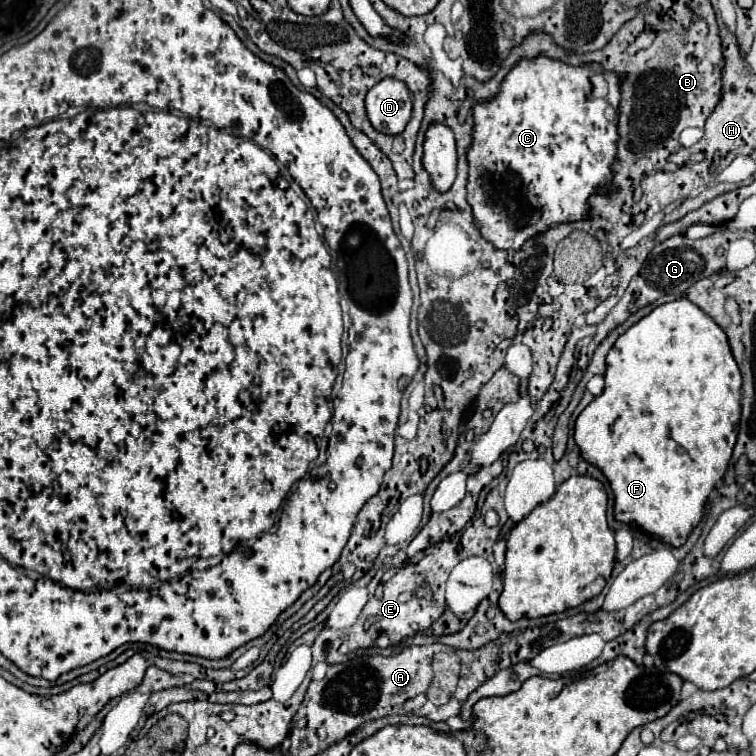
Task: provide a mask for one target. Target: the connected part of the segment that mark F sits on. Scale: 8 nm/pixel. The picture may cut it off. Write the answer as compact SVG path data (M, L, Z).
M679 298L667 304L657 306L651 314L647 314L645 318L641 318L637 324L633 324L623 336L617 338L617 342L613 344L613 348L609 350L607 356L607 372L605 372L605 390L601 396L597 396L575 420L575 442L581 450L583 460L587 460L589 464L597 466L605 478L609 480L613 494L615 494L615 520L623 522L623 524L637 524L641 526L645 532L653 534L657 540L661 540L663 544L669 544L673 548L679 548L685 544L687 536L691 534L691 530L701 522L703 518L703 510L705 510L705 502L709 492L715 488L715 484L723 478L729 460L731 460L731 452L735 446L735 438L737 438L737 430L739 430L739 420L741 416L741 386L742 376L737 362L731 354L729 342L727 342L727 334L701 310L697 308L693 302L689 302L687 298Z

